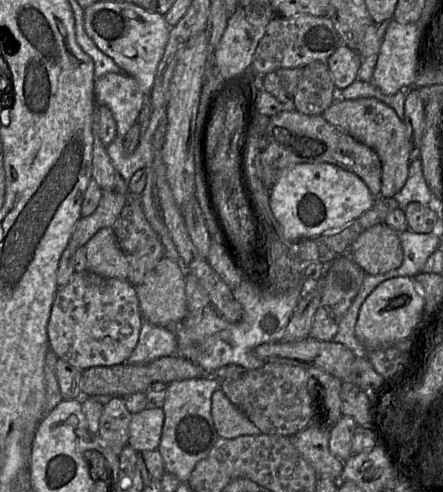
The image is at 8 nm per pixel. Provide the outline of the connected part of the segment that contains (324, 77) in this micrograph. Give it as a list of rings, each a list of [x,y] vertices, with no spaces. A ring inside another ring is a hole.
[[[314,61],[303,67],[293,99],[296,111],[322,115],[334,101],[335,84],[326,62]]]

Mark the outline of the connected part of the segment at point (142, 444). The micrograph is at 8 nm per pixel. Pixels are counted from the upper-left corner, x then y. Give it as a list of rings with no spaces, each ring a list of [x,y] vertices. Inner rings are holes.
[[[145,408],[132,414],[127,445],[137,452],[157,449],[161,441],[164,419],[162,408]]]

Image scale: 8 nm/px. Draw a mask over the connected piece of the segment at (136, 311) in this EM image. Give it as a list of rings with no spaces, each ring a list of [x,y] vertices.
[[[88,270],[75,272],[68,283],[59,288],[51,308],[47,326],[50,350],[81,371],[93,366],[112,366],[127,361],[139,339],[142,314],[139,300],[127,279],[107,278]]]

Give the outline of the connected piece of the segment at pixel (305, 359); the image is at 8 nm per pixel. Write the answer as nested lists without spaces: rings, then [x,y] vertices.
[[[309,337],[294,342],[273,342],[256,346],[253,349],[253,355],[265,363],[280,363],[293,366],[300,366],[306,370],[316,367],[336,376],[343,383],[354,383],[354,361],[356,353],[341,343],[334,341],[319,340]]]

